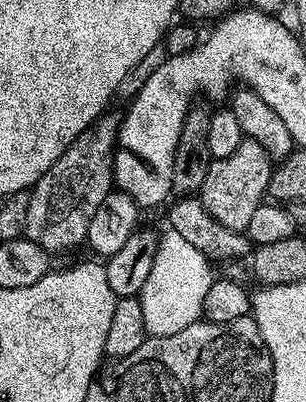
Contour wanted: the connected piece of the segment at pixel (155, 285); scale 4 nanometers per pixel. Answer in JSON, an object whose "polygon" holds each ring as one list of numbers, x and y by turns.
{"polygon":[[168,229,164,233,159,236,154,264,139,296,145,329,154,337,174,335,198,321,203,316,204,298,214,280,213,266,208,258,178,232]]}

